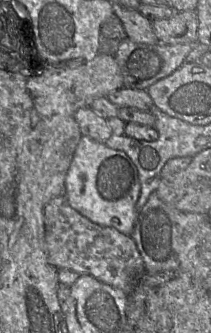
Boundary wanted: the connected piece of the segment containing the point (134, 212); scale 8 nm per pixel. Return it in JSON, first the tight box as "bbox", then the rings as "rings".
{"bbox":[65,136,141,236],"rings":[[[82,136],[65,179],[65,196],[74,210],[100,226],[112,227],[131,236],[139,214],[136,203],[140,192],[141,183],[137,168],[124,152],[109,148],[105,143],[97,142],[88,136]]]}

